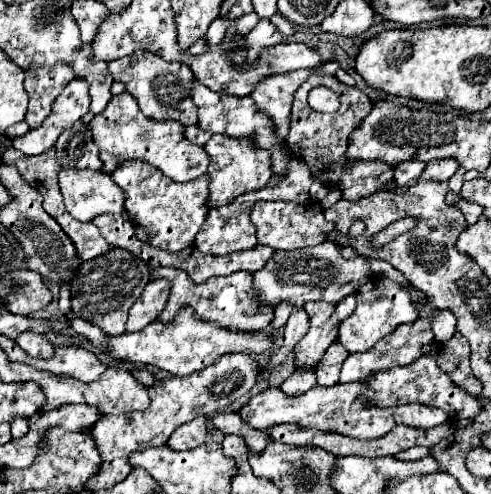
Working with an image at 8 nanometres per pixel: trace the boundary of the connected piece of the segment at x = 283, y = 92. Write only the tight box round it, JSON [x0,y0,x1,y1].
[252,60,340,136]

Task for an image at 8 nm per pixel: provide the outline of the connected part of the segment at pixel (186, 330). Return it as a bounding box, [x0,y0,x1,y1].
[106,308,272,376]

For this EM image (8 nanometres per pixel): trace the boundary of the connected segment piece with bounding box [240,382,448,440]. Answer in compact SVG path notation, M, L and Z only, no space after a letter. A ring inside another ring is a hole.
M364 382L352 384L334 384L328 388L314 386L308 392L298 396L284 396L280 388L266 388L252 396L242 408L240 416L258 430L266 430L272 424L296 424L302 428L316 428L322 432L338 432L356 440L364 438L380 438L388 434L394 426L404 424L412 428L430 430L448 422L448 414L440 412L440 408L424 408L424 404L402 404L400 408L364 408L360 404L360 392L364 392Z

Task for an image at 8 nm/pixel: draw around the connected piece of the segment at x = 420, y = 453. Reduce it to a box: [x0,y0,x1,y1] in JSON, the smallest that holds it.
[395,448,430,461]

